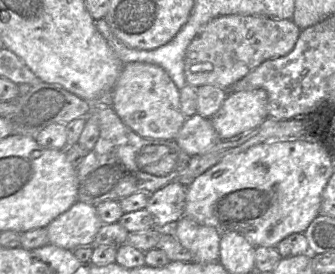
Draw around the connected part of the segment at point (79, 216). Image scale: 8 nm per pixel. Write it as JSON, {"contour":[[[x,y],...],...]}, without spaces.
{"contour":[[[77,201],[48,224],[46,230],[50,244],[73,251],[79,246],[93,245],[101,226],[96,207]]]}

